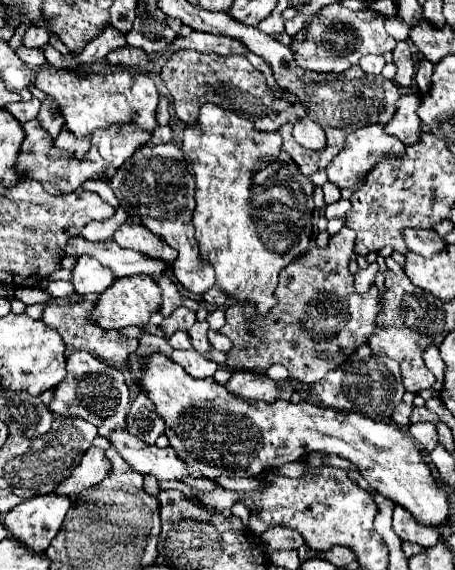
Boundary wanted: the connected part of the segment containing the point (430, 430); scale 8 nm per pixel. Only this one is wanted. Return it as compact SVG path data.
M414 423L408 427L408 433L414 439L414 443L426 453L430 453L438 445L436 425L432 425L432 423Z

